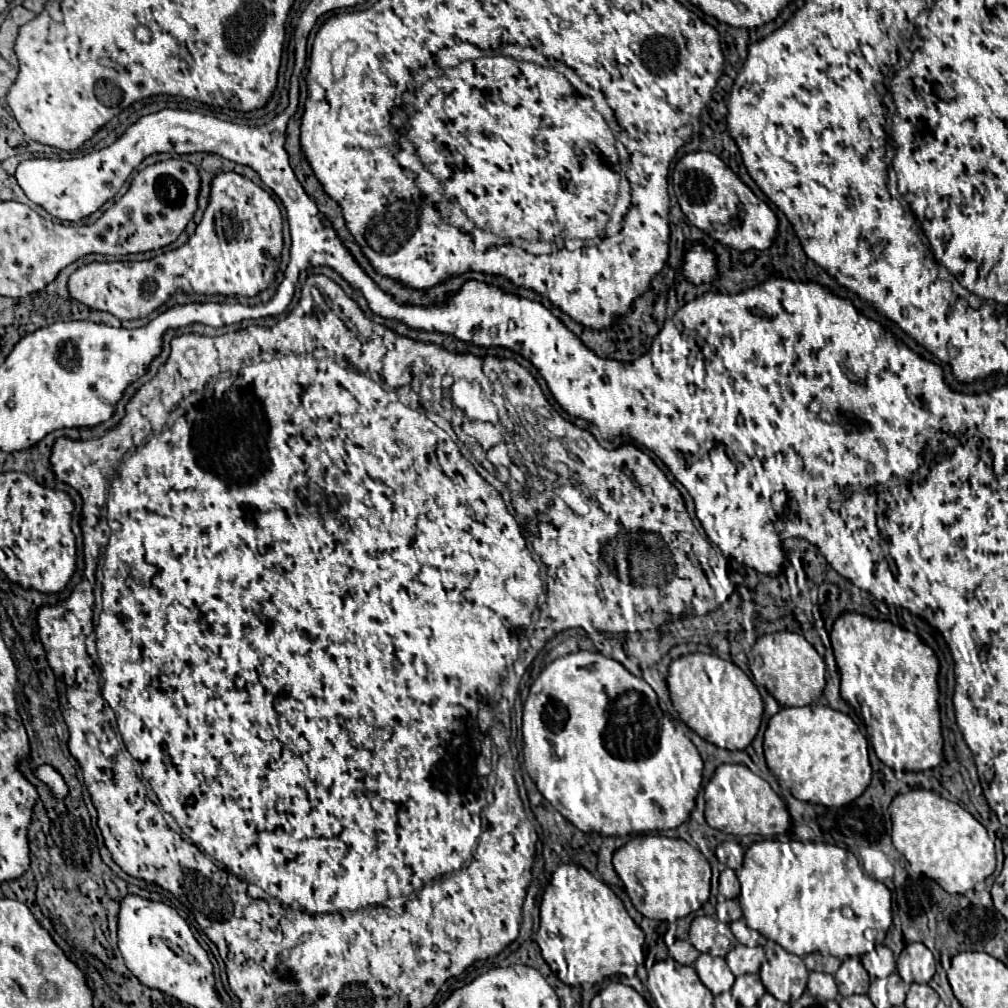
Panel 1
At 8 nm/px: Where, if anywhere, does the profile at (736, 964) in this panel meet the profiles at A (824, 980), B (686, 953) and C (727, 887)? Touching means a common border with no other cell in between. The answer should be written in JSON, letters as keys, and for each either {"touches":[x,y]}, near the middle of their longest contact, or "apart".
{"A":"apart","B":"apart","C":"apart"}

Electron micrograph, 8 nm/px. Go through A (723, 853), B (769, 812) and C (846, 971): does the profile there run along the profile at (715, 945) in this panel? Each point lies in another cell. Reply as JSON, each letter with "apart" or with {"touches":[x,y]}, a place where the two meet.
{"A":"apart","B":"apart","C":"apart"}

